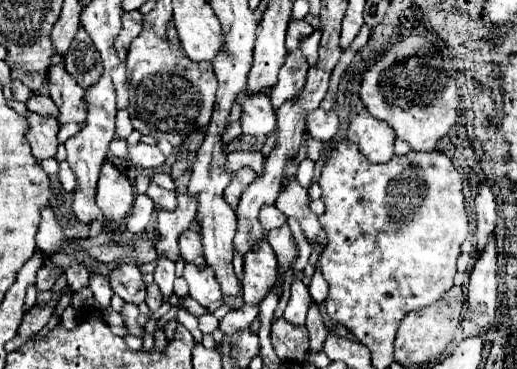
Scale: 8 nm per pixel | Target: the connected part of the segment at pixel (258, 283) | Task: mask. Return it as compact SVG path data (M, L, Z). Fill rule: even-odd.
M267 238L255 246L255 250L245 254L243 266L243 300L251 306L259 306L261 300L271 292L277 280L277 258L271 250Z

